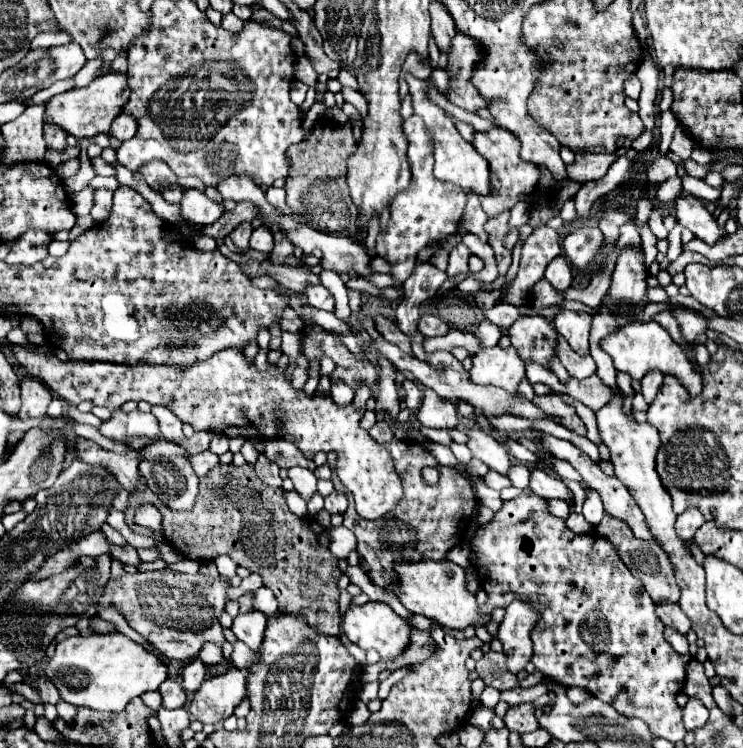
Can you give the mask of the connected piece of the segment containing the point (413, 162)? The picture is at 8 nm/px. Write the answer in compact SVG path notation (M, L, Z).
M412 114L408 120L404 120L404 132L408 134L412 190L406 190L404 194L400 194L400 198L396 198L396 206L392 206L390 210L390 222L386 230L380 232L376 242L376 252L392 264L394 286L402 286L404 280L412 274L412 268L416 266L416 254L422 248L456 234L466 208L464 194L460 194L460 190L456 190L454 186L444 186L444 182L436 180L432 174L432 138L428 138L424 122L420 122L420 118Z

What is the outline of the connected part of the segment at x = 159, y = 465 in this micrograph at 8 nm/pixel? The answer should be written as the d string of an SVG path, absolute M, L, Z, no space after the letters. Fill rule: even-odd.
M154 458L140 462L140 474L146 478L148 488L160 498L164 506L176 512L194 508L198 496L198 476L192 464L184 458Z

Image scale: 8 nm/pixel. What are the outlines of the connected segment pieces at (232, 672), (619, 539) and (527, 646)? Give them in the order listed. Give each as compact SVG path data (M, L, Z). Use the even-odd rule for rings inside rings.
M230 668L226 674L204 680L190 702L190 714L202 724L216 724L232 716L234 708L246 698L250 670Z
M606 518L602 520L598 526L596 526L596 532L604 538L608 538L616 548L618 548L618 554L622 558L622 562L628 566L628 570L632 570L632 574L636 578L640 578L644 582L644 588L648 590L648 594L652 594L652 600L654 602L678 602L680 598L680 588L676 586L676 578L674 578L674 568L672 568L672 562L668 558L668 554L656 544L656 542L648 542L648 540L638 540L632 530L628 530L628 526L624 526L624 522L616 520L616 518ZM670 586L670 590L662 592L660 594L660 588L666 588Z
M514 600L504 614L504 620L500 622L498 640L502 642L504 654L508 656L508 670L514 674L524 670L532 658L530 634L536 626L536 620L538 614L532 602Z

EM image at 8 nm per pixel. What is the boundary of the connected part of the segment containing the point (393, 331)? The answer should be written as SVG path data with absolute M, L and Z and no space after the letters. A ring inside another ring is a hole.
M378 316L378 318L376 318L376 330L378 330L388 342L392 342L392 344L396 344L398 348L402 348L404 352L412 354L412 340L410 340L392 320L388 320L388 318L384 318L384 316Z

